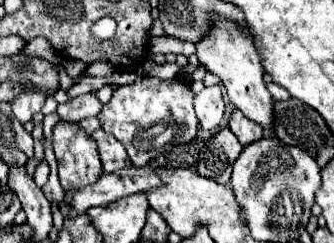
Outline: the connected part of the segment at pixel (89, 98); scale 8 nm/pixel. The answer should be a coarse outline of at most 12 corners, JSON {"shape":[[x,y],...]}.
{"shape":[[96,92],[58,106],[62,122],[96,116],[102,102]]}

